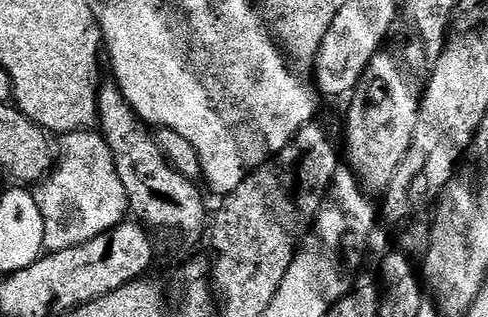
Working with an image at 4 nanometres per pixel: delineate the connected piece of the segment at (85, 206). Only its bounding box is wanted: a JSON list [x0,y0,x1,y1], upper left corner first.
[37,130,128,252]

